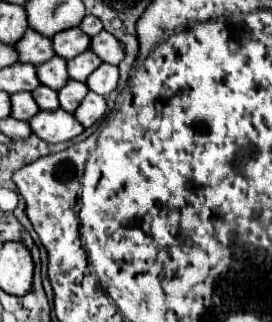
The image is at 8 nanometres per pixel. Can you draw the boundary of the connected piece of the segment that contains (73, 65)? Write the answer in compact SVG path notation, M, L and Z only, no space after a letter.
M91 49L83 51L81 55L77 55L75 59L67 61L67 73L69 73L69 79L73 81L81 81L85 83L87 77L99 67L99 59L95 59L95 53Z

